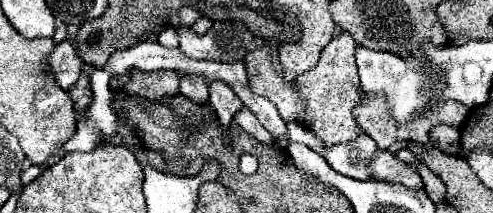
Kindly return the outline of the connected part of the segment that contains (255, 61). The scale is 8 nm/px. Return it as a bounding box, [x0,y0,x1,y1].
[245,42,307,122]

